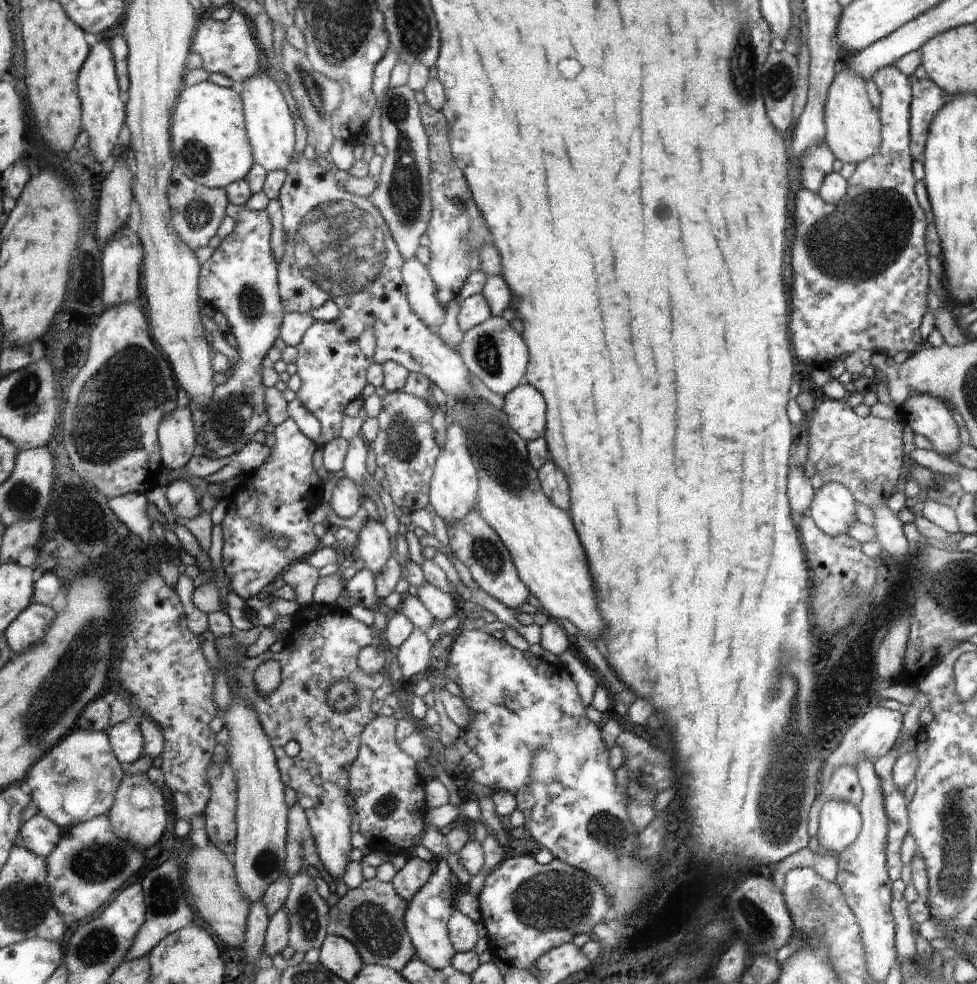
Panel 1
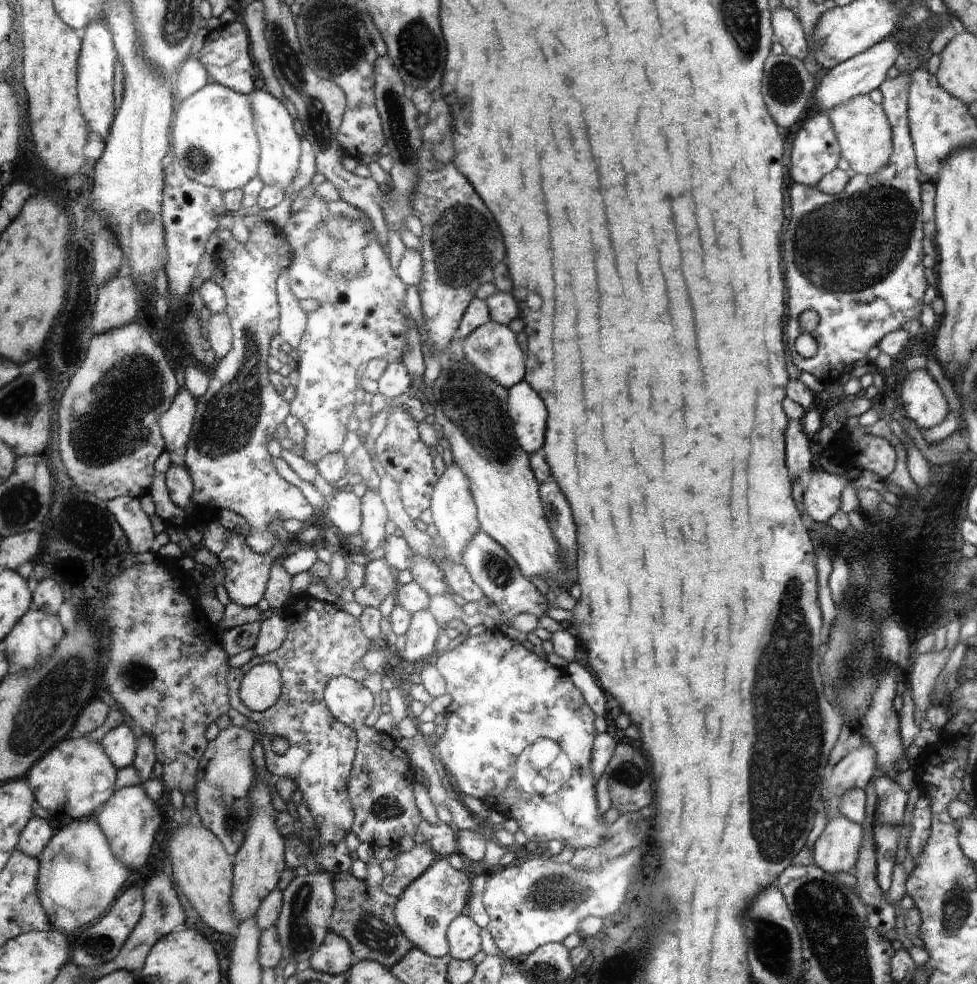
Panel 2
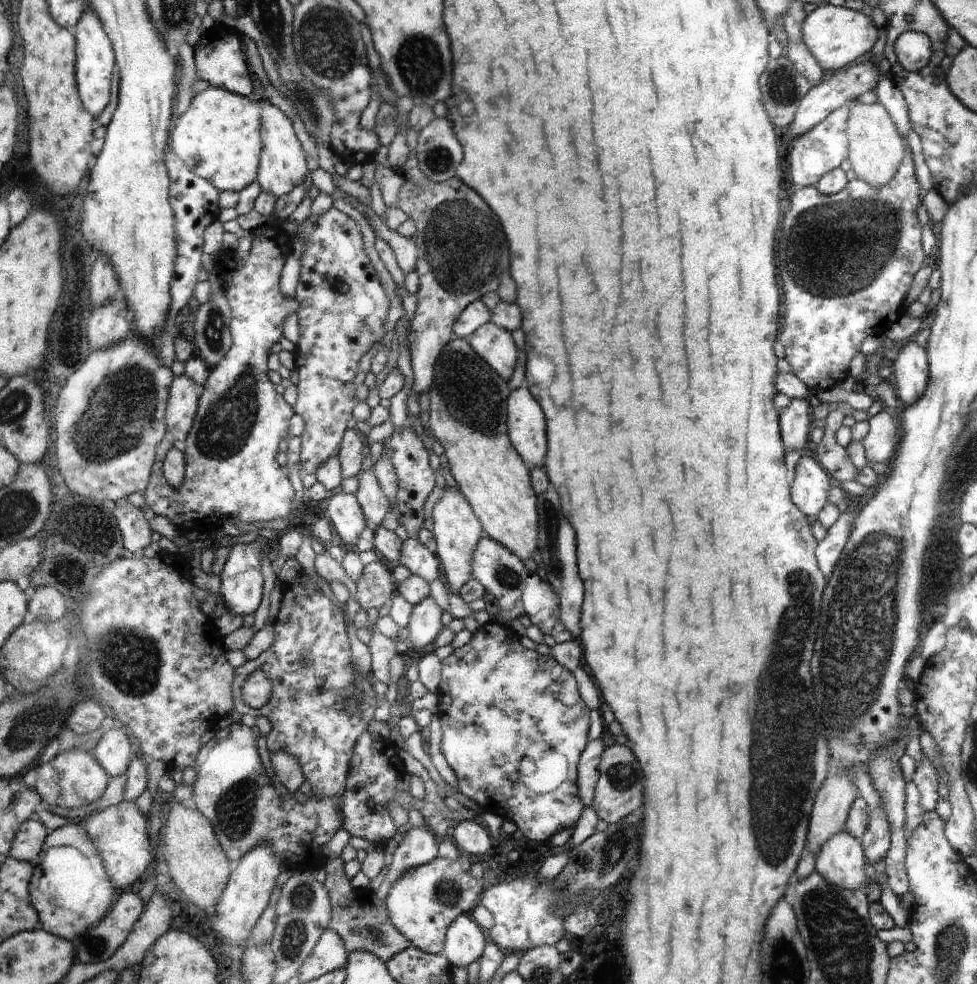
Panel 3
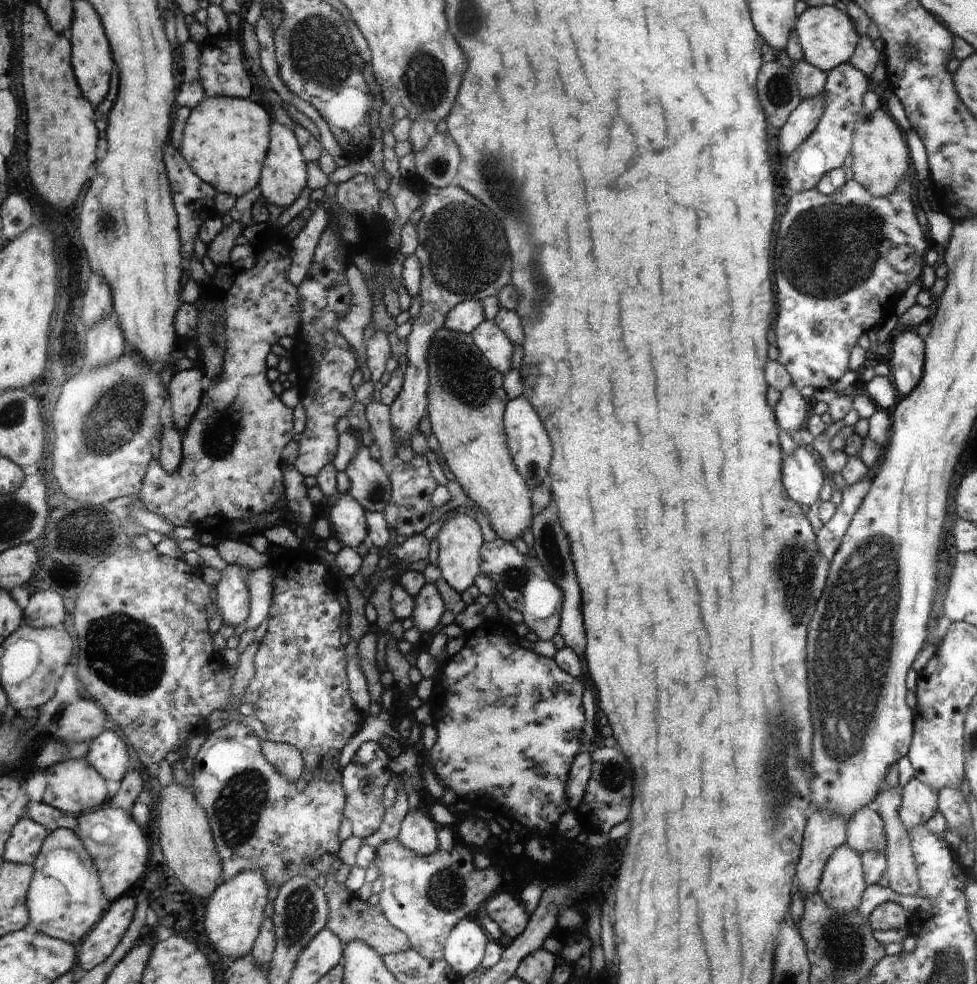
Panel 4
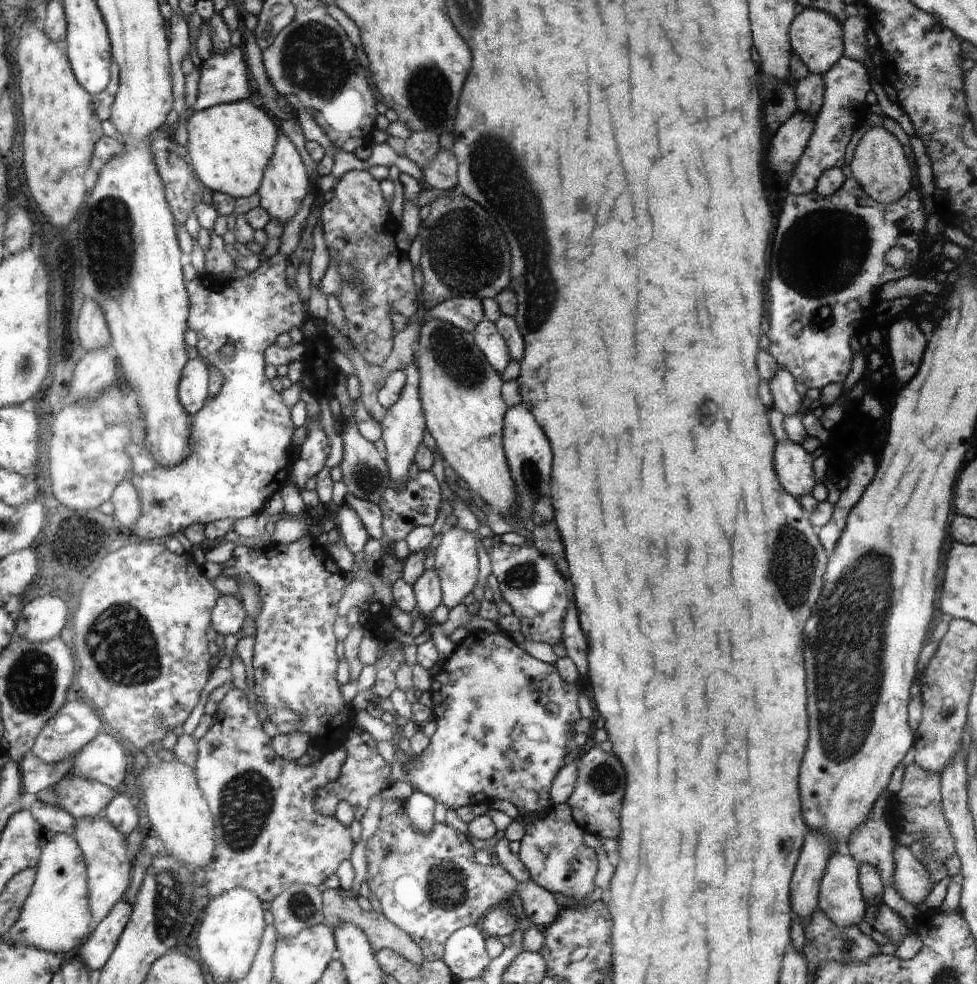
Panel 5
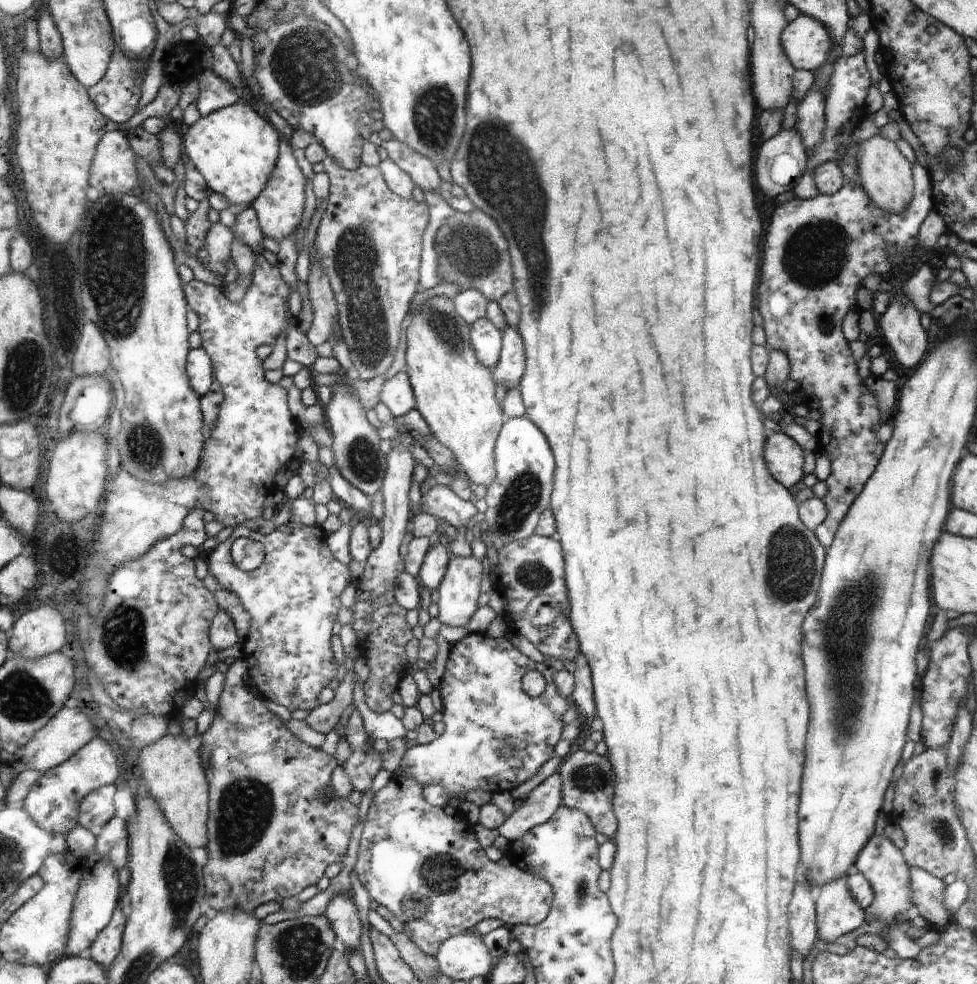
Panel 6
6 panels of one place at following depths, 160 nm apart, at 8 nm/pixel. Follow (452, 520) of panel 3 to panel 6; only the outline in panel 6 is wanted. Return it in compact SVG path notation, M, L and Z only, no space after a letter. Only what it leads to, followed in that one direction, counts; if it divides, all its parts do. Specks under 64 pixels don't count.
M451 554L444 578L437 588L440 623L450 628L464 628L470 622L479 609L482 570L482 564L472 555L457 557Z

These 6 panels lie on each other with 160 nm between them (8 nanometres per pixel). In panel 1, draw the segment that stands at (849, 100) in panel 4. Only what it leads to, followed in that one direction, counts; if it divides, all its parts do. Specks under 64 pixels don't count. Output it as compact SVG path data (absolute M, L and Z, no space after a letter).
M822 142L822 144L810 146L804 152L800 162L802 162L800 168L798 168L800 184L806 190L818 194L826 176L833 172L833 164L836 162L834 154L832 154L825 142Z

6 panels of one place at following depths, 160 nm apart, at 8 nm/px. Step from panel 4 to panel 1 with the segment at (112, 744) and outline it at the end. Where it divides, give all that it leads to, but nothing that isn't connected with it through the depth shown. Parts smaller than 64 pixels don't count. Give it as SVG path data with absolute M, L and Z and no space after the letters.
M118 722L108 729L114 753L121 764L132 764L145 754L145 734L138 726L128 722Z

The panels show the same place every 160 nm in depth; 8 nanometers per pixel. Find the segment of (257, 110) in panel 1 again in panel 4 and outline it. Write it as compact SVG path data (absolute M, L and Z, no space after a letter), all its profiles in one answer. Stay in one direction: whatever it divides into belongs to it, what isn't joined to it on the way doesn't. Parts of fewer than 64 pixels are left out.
M274 123L270 125L270 148L264 159L259 189L266 204L274 205L283 209L294 205L294 200L300 196L300 192L306 186L306 162L300 152L300 143L292 130L283 124Z

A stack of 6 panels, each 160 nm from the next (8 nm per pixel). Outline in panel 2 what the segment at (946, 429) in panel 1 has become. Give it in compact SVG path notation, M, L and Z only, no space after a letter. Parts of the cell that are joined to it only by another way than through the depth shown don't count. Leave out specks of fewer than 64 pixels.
M915 369L908 373L900 392L900 400L906 418L913 420L919 427L938 426L948 414L942 390L926 369Z

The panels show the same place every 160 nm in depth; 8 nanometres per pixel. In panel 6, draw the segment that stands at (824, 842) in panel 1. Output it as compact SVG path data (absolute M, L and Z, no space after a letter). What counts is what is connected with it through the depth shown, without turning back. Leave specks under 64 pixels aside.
M846 878L815 890L817 930L822 940L836 942L865 922L865 912L849 892Z

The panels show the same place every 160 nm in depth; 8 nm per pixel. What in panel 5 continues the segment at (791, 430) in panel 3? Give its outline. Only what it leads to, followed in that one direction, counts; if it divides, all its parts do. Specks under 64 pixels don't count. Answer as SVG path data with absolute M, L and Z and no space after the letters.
M780 367L768 383L773 396L773 406L784 416L796 414L795 411L801 403L802 396L796 392L795 383L793 374L784 367Z

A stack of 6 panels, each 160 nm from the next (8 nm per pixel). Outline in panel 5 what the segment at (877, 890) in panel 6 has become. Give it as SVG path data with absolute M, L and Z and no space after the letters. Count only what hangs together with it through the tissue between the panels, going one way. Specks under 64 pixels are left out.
M867 820L850 835L849 854L858 861L878 869L882 882L892 879L896 870L896 840L886 821Z

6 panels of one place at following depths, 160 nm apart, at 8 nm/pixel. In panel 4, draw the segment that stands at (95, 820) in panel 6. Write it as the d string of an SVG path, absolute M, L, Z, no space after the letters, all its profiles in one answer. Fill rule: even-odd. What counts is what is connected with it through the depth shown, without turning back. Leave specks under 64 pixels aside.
M86 759L64 760L51 768L47 775L49 785L45 794L45 801L65 813L75 816L77 814L84 815L88 810L96 809L96 806L100 806L102 802L108 802L104 800L104 798L108 798L104 777ZM70 798L78 798L78 800L70 800Z

